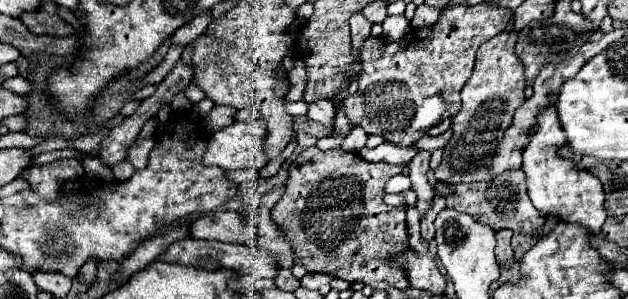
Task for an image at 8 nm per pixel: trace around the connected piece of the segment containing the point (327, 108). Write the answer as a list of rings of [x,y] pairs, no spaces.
[[[320,99],[320,101],[314,101],[308,105],[308,117],[334,131],[334,109],[336,109],[336,105],[332,101]]]

